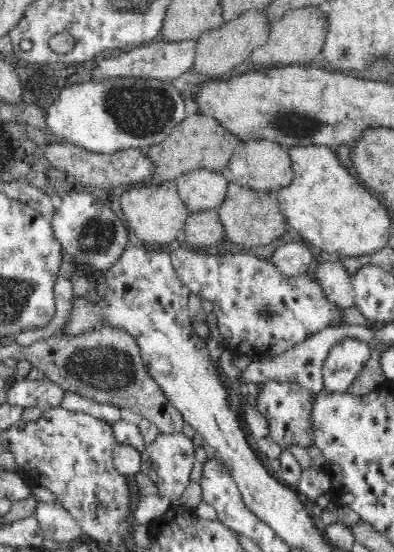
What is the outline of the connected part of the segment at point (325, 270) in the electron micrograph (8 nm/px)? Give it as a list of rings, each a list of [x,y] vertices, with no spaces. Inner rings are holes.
[[[342,259],[340,263],[317,265],[316,271],[317,277],[327,290],[328,298],[332,298],[343,308],[355,305],[355,275],[348,271]]]

